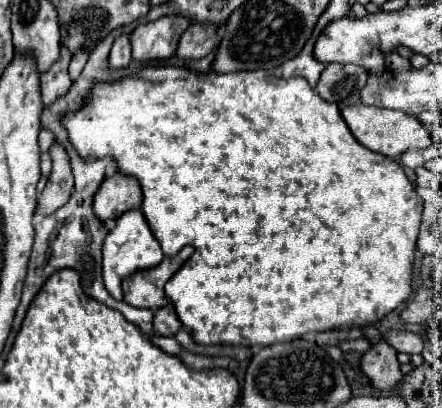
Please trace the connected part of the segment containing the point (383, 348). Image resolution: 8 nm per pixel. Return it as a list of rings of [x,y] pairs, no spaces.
[[[382,340],[364,354],[360,368],[370,378],[372,388],[382,392],[398,388],[404,378],[404,374],[400,372],[400,364],[396,360],[396,352]]]

